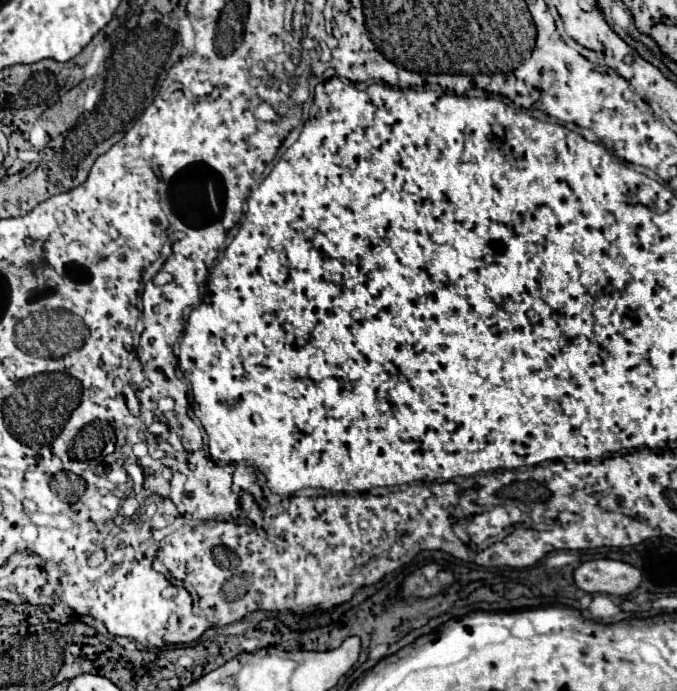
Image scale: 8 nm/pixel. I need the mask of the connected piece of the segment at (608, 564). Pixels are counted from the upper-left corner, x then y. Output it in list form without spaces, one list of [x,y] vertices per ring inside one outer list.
[[[589,560],[589,562],[583,562],[581,566],[575,568],[573,572],[573,578],[575,578],[575,584],[589,592],[589,594],[619,594],[619,596],[627,596],[631,590],[635,590],[641,582],[641,572],[631,566],[631,564],[625,564],[625,562],[619,562],[619,560]]]

